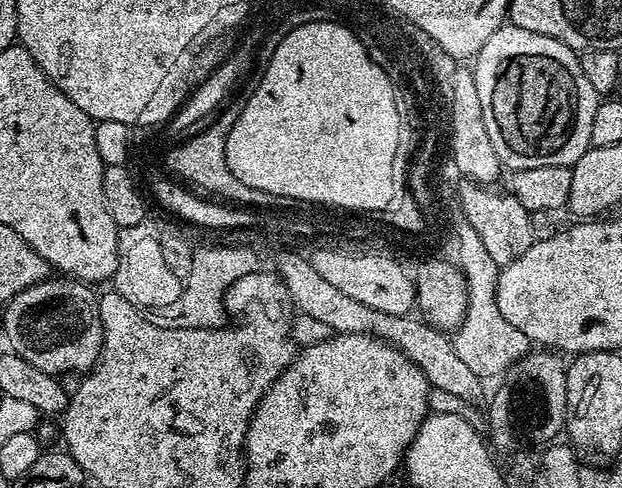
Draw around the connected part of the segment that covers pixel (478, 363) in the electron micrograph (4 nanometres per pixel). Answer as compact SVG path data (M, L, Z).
M460 225L457 229L461 258L458 268L467 283L467 309L462 323L452 336L452 342L459 358L473 373L488 379L514 368L530 352L531 342L523 331L517 330L501 313L496 299L501 267L490 258L485 243L477 238L471 225Z

